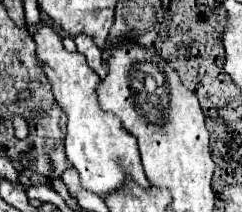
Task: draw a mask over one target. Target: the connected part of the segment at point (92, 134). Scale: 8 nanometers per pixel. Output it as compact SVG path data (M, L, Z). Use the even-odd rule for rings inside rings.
M46 24L36 26L32 34L36 42L36 60L46 74L52 94L58 106L64 110L68 118L68 134L66 134L66 154L72 166L80 174L80 182L88 192L98 196L106 196L126 184L126 180L136 180L142 188L148 186L148 180L142 170L140 152L134 136L122 128L122 122L104 112L96 98L96 86L100 82L98 74L86 64L86 58L80 52L68 52L62 46L62 38Z

